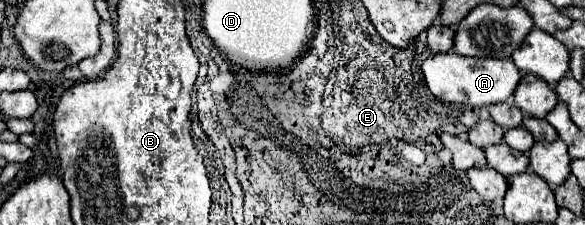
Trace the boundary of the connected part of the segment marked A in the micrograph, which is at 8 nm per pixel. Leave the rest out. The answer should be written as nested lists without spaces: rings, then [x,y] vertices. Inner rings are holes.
[[[455,52],[447,54],[435,54],[427,58],[421,64],[425,82],[431,90],[431,94],[443,102],[459,102],[467,104],[471,108],[481,108],[481,106],[491,106],[491,104],[501,104],[507,102],[519,80],[521,72],[513,64],[513,60],[499,60],[499,58],[463,58]]]

